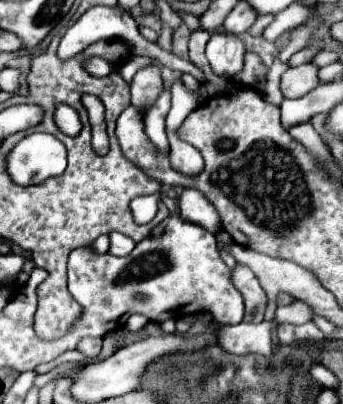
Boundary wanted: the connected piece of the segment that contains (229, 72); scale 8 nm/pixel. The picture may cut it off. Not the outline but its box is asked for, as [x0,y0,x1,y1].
[207,33,245,77]

